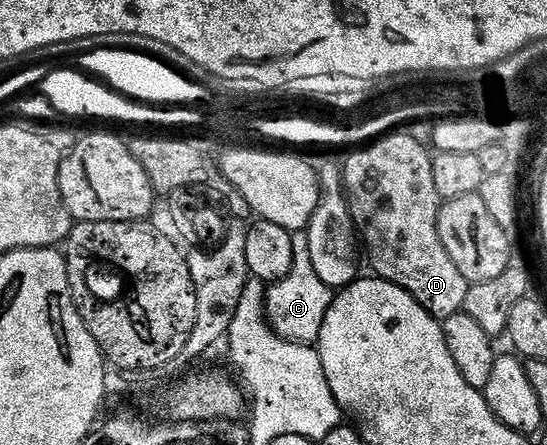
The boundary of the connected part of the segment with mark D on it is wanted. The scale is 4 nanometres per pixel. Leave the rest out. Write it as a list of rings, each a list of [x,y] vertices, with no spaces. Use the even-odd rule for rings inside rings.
[[[390,131],[385,135],[379,136],[377,139],[371,140],[369,143],[363,144],[355,153],[350,153],[346,157],[346,162],[340,168],[340,176],[342,178],[342,187],[346,194],[346,206],[350,209],[350,218],[354,220],[354,228],[357,236],[360,238],[360,245],[366,248],[366,257],[370,260],[373,276],[382,277],[385,281],[396,283],[396,287],[404,287],[404,291],[408,291],[408,295],[412,295],[412,299],[416,299],[416,303],[420,303],[420,307],[424,307],[424,311],[428,311],[436,318],[444,318],[453,313],[459,312],[464,303],[464,291],[467,287],[467,281],[464,275],[460,275],[456,263],[452,263],[452,259],[448,256],[448,251],[444,251],[444,243],[440,243],[440,235],[438,234],[438,207],[440,198],[436,191],[436,182],[432,179],[432,163],[430,162],[432,153],[429,148],[425,149],[416,138],[410,133],[398,133],[402,131]]]

